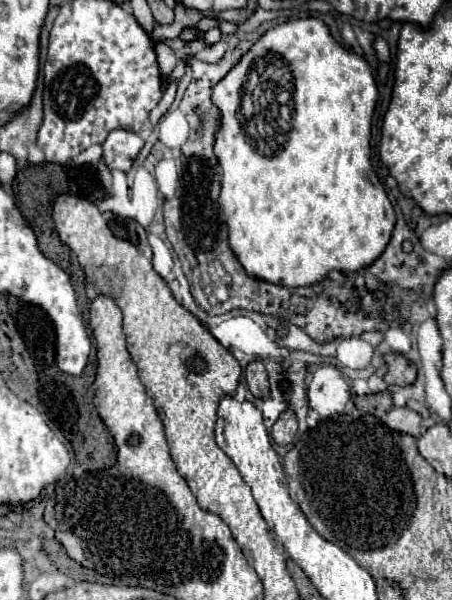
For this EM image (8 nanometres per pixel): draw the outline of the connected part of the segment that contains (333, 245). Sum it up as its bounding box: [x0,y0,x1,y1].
[212,17,396,287]

